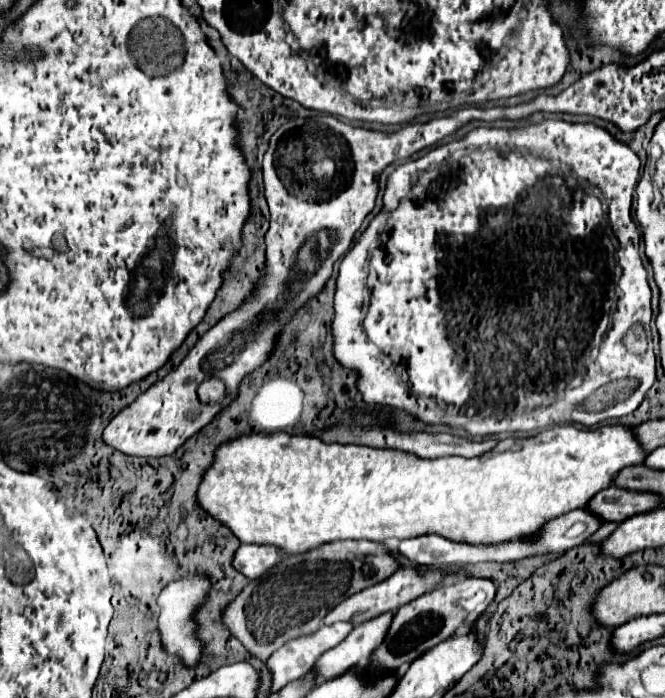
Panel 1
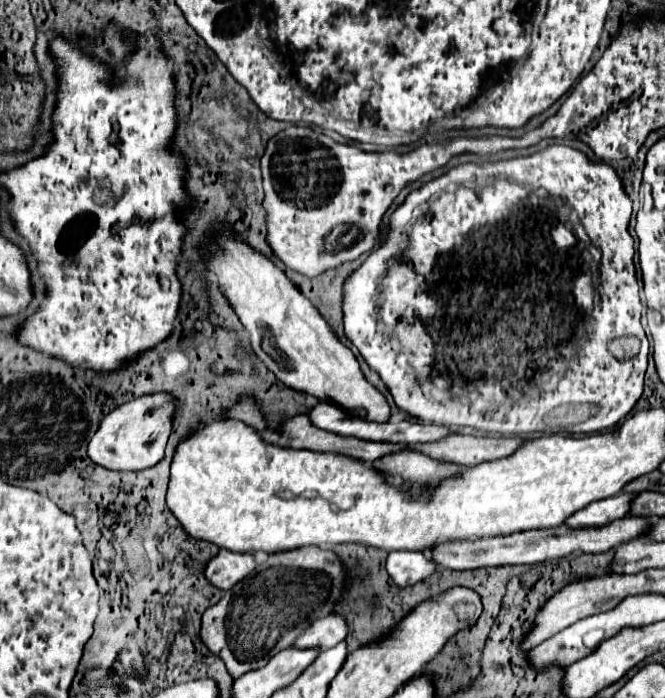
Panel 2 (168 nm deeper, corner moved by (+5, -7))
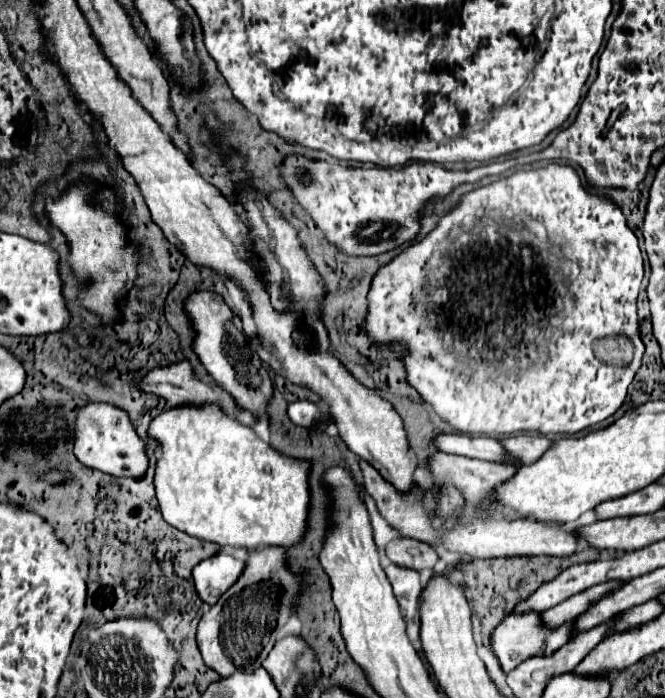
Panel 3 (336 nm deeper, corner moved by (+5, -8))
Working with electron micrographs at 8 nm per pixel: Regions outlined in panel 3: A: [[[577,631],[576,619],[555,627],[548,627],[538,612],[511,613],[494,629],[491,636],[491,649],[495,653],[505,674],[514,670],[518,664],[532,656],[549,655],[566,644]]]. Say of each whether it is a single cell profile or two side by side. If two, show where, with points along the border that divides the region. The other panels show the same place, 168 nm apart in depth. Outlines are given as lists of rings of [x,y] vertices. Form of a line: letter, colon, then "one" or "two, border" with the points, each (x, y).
A: one

